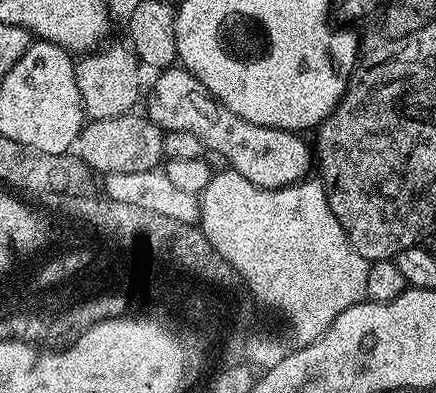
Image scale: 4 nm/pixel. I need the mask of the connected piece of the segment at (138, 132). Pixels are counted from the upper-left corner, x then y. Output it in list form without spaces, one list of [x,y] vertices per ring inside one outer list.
[[[129,114],[120,116],[117,119],[102,119],[89,121],[80,134],[78,141],[79,157],[89,169],[100,171],[100,174],[112,175],[114,173],[138,173],[154,169],[161,165],[164,155],[164,132],[163,129],[157,127],[152,120],[145,115]]]

